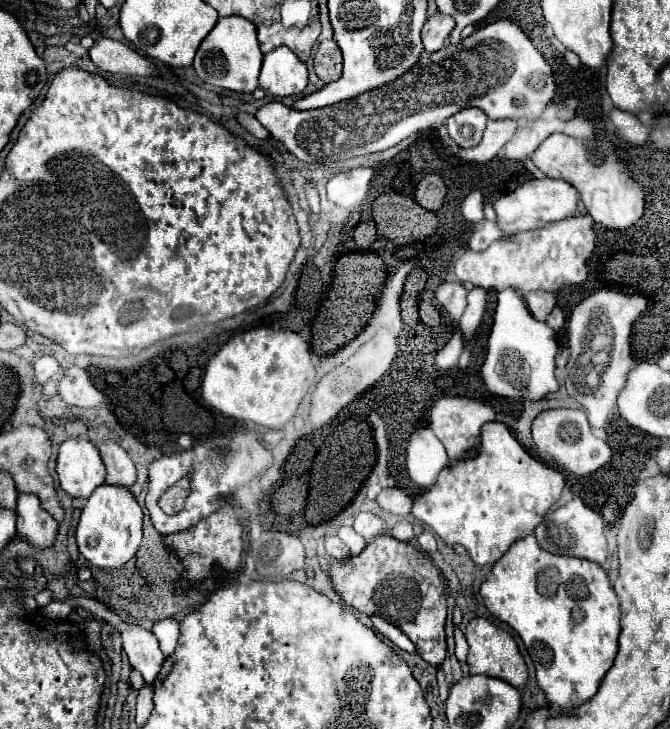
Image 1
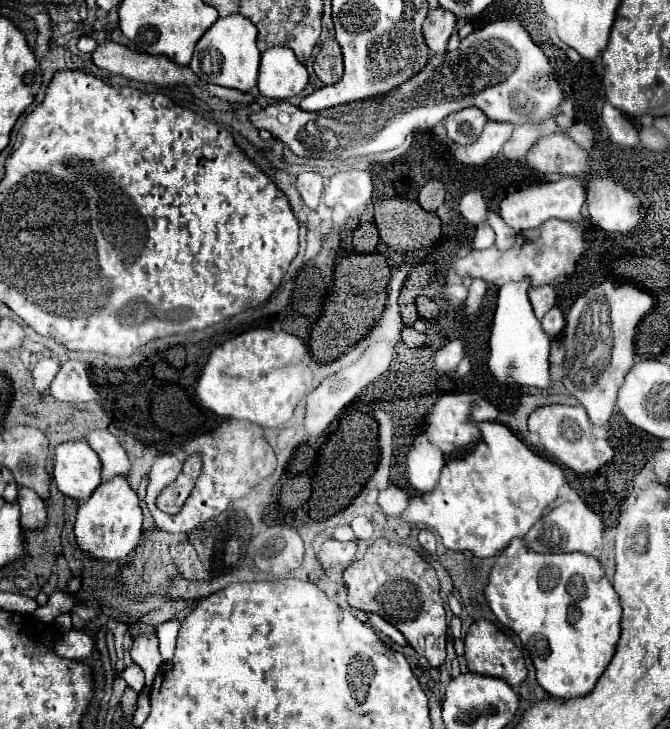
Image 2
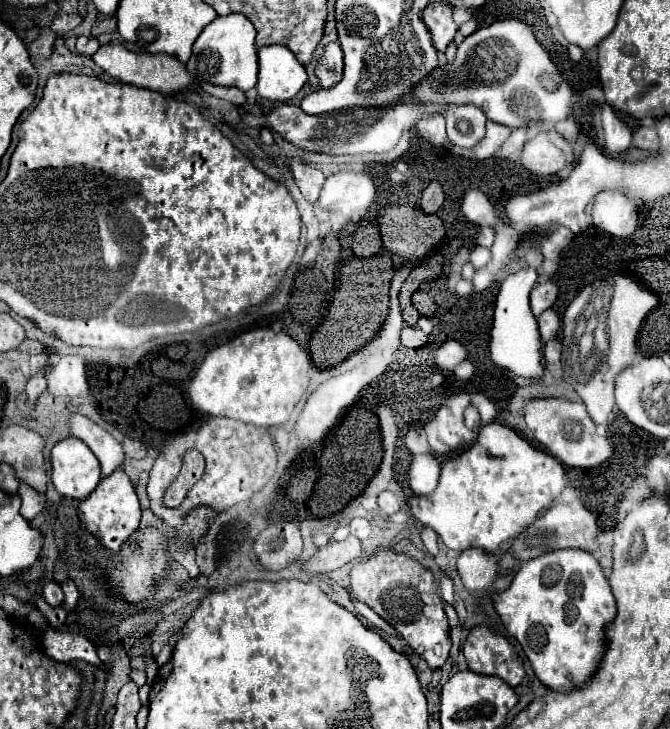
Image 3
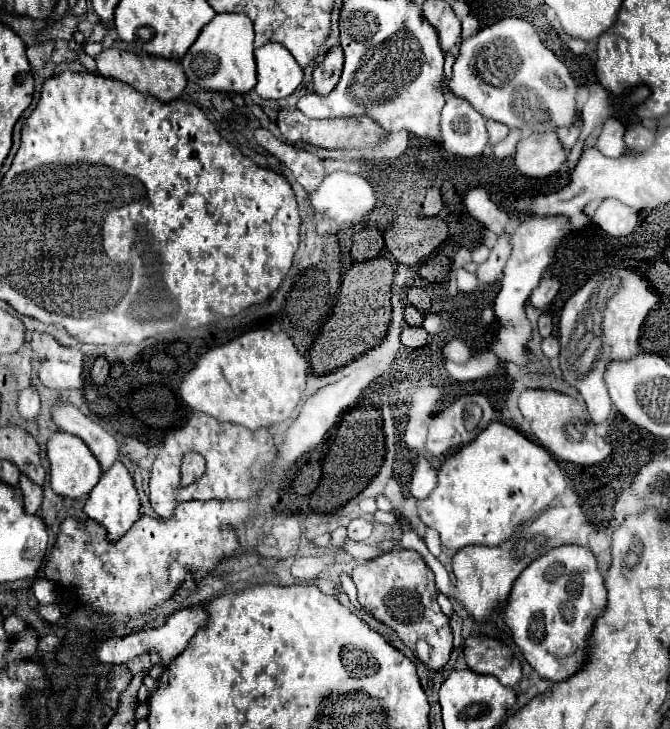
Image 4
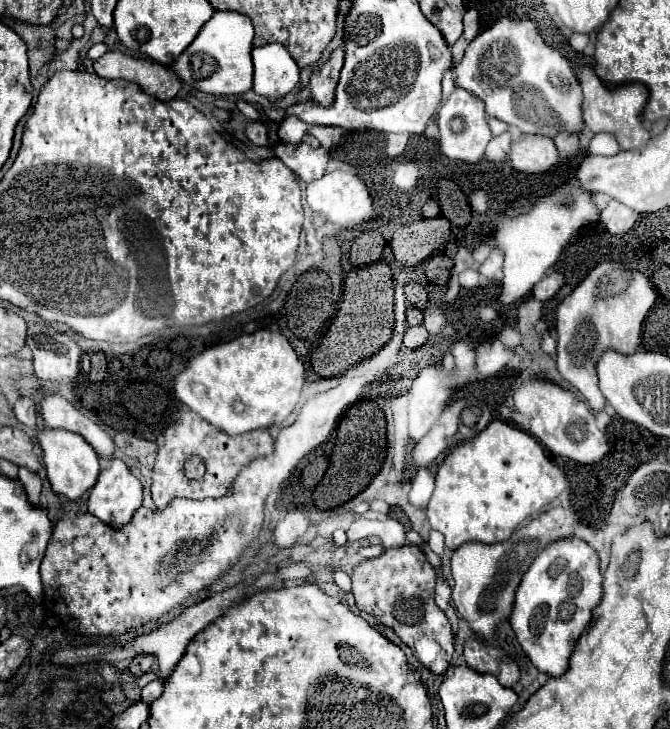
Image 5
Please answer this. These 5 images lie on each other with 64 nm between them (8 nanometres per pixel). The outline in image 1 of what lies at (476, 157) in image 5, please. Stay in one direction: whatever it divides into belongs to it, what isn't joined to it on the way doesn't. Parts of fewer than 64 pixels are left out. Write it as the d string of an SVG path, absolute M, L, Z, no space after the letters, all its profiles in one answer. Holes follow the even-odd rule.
M466 108L450 116L446 126L448 126L452 140L460 148L472 148L482 140L486 122L488 122L488 116L480 108Z

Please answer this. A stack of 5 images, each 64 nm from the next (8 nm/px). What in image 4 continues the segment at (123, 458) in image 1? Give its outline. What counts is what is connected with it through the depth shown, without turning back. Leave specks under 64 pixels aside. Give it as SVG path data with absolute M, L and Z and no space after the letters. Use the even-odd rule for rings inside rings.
M60 404L54 408L52 416L62 432L74 434L86 442L86 446L92 450L104 472L118 460L120 450L116 438L108 434L102 426L98 426L94 420L84 416L78 408L70 404Z

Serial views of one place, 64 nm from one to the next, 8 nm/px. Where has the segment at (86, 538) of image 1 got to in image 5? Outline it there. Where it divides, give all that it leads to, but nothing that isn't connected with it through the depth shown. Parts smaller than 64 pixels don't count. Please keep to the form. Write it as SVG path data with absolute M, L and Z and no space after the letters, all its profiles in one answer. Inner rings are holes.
M112 458L110 466L106 466L100 472L98 482L90 490L88 512L94 514L96 518L100 518L110 528L120 530L122 526L126 526L132 520L134 510L138 510L140 506L142 506L142 484L140 484L140 480L130 472L130 468L120 458Z

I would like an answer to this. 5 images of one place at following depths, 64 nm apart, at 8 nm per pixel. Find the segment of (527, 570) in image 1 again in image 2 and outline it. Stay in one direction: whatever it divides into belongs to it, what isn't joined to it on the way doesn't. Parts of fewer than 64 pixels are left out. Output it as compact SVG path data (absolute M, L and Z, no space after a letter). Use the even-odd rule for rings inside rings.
M522 538L512 540L510 546L496 558L496 564L490 572L490 580L484 586L484 596L498 622L520 636L524 648L528 650L534 662L538 684L552 698L570 700L586 696L594 690L598 678L602 676L616 652L622 616L620 598L608 582L596 558L578 552L538 554L532 548L528 548L528 544Z

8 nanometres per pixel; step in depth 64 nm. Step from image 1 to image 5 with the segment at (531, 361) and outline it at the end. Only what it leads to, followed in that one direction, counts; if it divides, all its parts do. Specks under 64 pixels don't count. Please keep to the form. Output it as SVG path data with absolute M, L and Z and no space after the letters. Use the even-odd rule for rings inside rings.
M570 180L554 188L552 194L540 198L526 214L518 214L504 222L496 234L496 246L504 250L504 280L498 298L502 306L514 306L518 300L522 300L540 282L546 270L556 264L570 236L580 226L596 222L598 216L600 214L592 204L592 196L586 194L576 180ZM568 198L572 198L572 204L566 204Z

